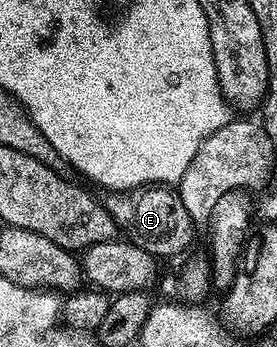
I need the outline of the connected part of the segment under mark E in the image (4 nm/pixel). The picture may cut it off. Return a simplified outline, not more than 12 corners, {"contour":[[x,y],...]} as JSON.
{"contour":[[151,185],[103,204],[124,236],[154,259],[193,239],[172,188]]}

